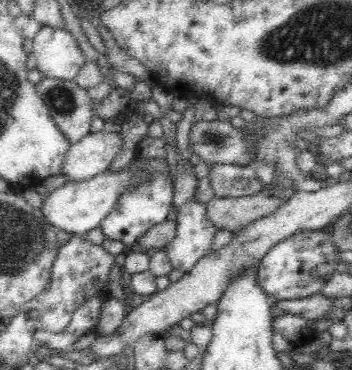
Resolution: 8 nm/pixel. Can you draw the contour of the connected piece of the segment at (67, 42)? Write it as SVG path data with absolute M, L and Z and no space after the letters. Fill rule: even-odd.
M41 26L33 38L32 52L37 70L45 78L73 81L88 61L64 26Z

